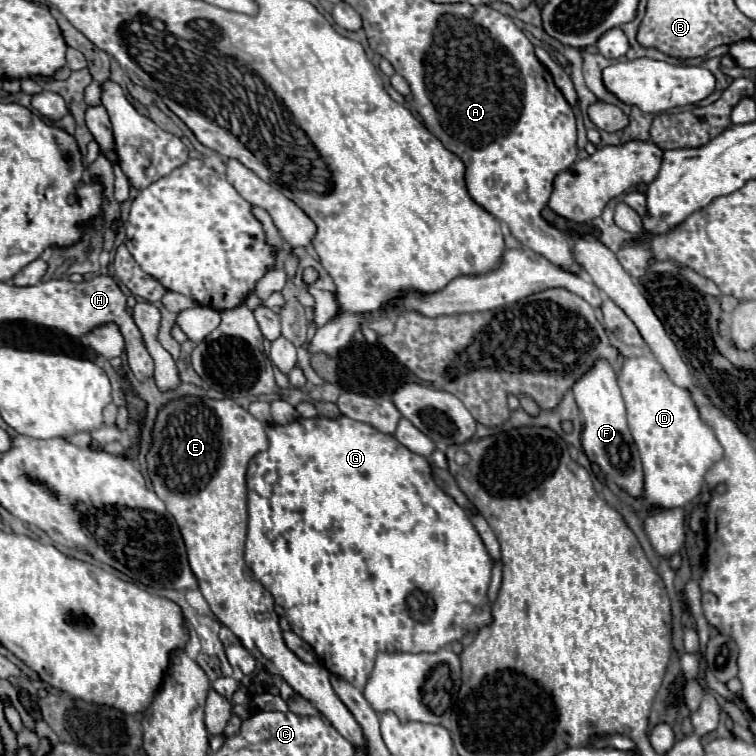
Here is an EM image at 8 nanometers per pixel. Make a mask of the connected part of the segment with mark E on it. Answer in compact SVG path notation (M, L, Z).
M183 396L179 400L167 402L155 418L155 426L151 430L151 448L147 454L147 470L149 478L153 482L155 494L165 502L167 510L177 520L177 526L181 530L189 564L193 574L199 580L199 590L205 596L207 604L211 606L213 614L243 642L243 646L271 672L289 682L289 686L299 692L303 698L313 702L321 714L337 728L337 732L353 742L357 748L365 750L365 740L361 726L351 716L351 712L345 708L345 704L335 696L329 672L325 666L319 664L307 664L299 660L283 642L281 628L279 628L279 616L275 614L273 596L255 580L253 572L245 566L243 552L245 552L245 534L247 534L247 488L245 488L245 472L249 460L261 452L267 450L269 442L265 436L265 426L253 418L247 410L237 406L233 400L213 400L213 398L197 398L197 396Z

